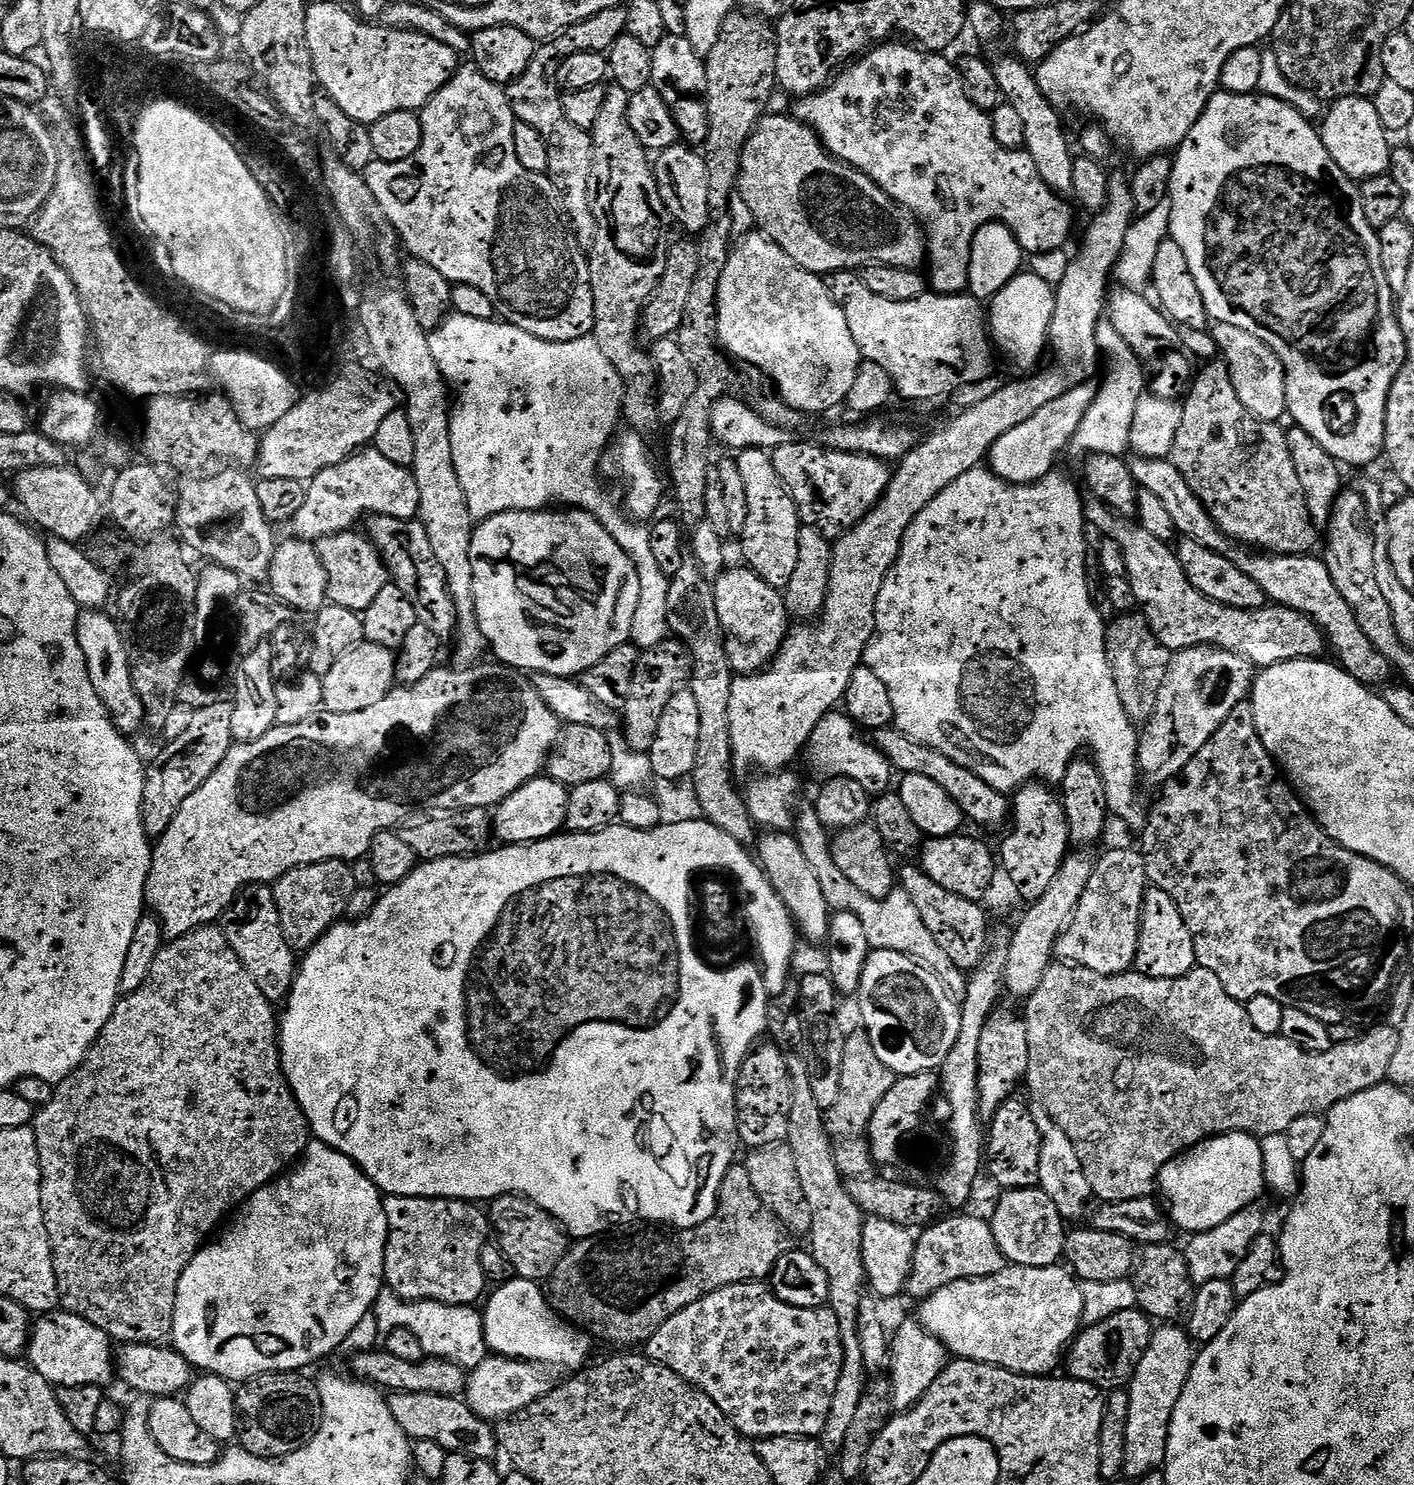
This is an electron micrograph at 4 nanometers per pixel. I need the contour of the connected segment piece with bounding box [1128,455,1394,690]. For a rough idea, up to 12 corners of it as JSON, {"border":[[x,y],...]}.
{"border":[[1133,455],[1183,539],[1234,562],[1271,603],[1306,614],[1335,663],[1376,690],[1392,663],[1362,634],[1323,559],[1237,544],[1171,459]]}

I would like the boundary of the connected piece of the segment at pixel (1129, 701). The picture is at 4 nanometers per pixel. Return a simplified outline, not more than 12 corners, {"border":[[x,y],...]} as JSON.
{"border":[[1138,612],[1105,627],[1133,724],[1154,718],[1171,652]]}

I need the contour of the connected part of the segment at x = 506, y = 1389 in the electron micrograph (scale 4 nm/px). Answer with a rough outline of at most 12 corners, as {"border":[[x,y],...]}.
{"border":[[489,1354],[466,1402],[503,1422],[552,1391],[543,1364]]}

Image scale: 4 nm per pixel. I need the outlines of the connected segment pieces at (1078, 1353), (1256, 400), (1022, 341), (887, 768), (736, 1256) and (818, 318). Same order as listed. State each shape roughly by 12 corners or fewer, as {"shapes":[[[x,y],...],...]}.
{"shapes":[[[1139,1307],[1087,1325],[1066,1353],[1067,1375],[1127,1388],[1150,1346]],[[1239,326],[1210,331],[1242,406],[1283,421],[1286,369]],[[1021,271],[986,308],[995,347],[1031,369],[1056,294]],[[828,712],[802,754],[809,776],[853,778],[873,798],[892,763],[847,715]],[[743,1163],[693,1228],[577,1239],[546,1295],[593,1341],[767,1281],[784,1225]],[[763,234],[718,283],[719,343],[805,414],[862,357],[842,306]]]}

